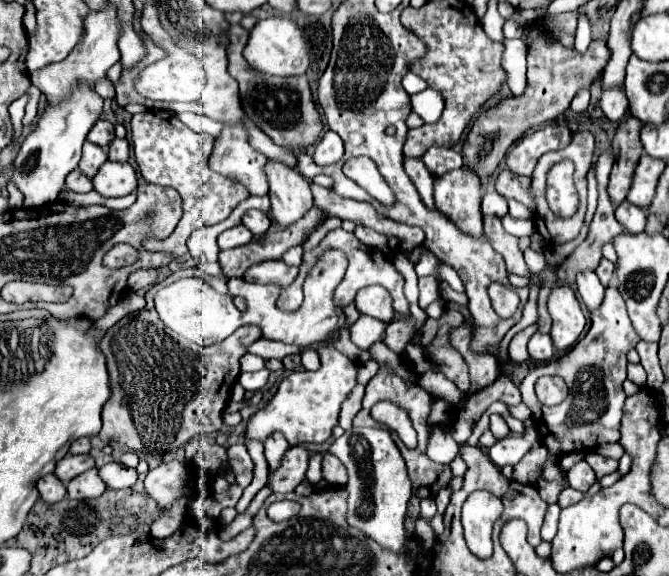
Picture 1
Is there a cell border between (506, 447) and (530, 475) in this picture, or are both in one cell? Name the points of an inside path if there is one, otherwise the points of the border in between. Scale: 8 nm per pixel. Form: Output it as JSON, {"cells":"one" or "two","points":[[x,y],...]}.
{"cells":"two","points":[[513,467],[521,461],[521,458],[535,444],[540,443]]}

